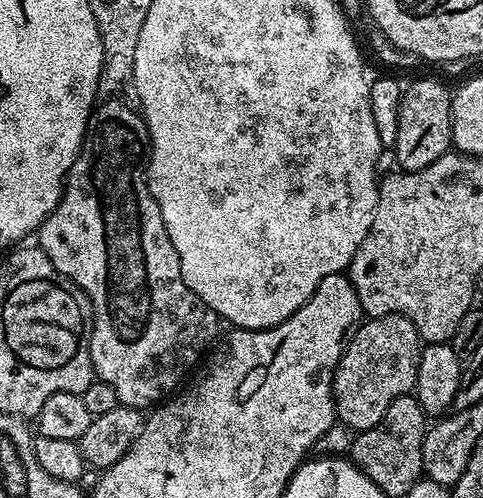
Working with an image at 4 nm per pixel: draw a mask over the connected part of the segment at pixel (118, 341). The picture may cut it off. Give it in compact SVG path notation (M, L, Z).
M110 97L99 102L90 112L90 120L86 126L86 137L82 141L82 148L72 165L70 174L66 177L66 186L62 189L60 201L56 205L56 209L52 209L50 216L42 222L36 232L37 246L42 248L48 261L52 261L52 265L64 277L71 279L90 298L90 304L94 307L94 328L90 338L90 352L92 353L95 376L101 382L112 385L112 389L116 389L116 397L121 406L139 409L150 409L161 404L183 382L181 379L185 377L186 370L201 357L202 350L213 341L214 334L216 334L216 339L219 334L218 326L220 326L220 320L215 311L208 305L204 305L204 301L200 301L200 297L196 297L196 293L192 293L192 289L188 289L188 285L184 285L184 277L180 273L180 257L176 257L176 249L168 237L164 217L160 217L160 205L156 205L150 192L148 182L149 142L150 134L146 131L146 120L131 104L117 97Z

